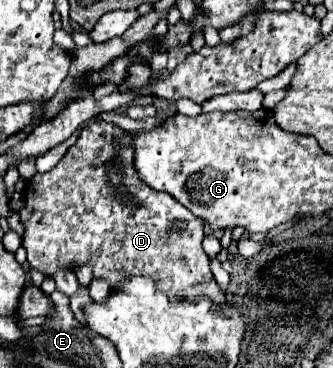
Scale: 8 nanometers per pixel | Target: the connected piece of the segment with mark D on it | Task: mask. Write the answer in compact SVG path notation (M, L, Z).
M90 122L82 130L78 142L50 172L36 174L28 182L24 192L24 208L20 210L20 220L26 230L22 246L28 252L28 264L46 276L58 268L70 270L70 266L88 264L94 270L94 278L104 278L110 286L116 286L116 282L122 282L128 274L142 274L150 276L156 282L156 288L168 294L168 298L184 298L190 302L208 298L214 304L222 304L226 296L210 272L208 254L202 250L202 218L180 206L180 202L176 202L170 194L144 186L132 166L132 150L116 148L112 144L116 134L126 132L108 122Z

